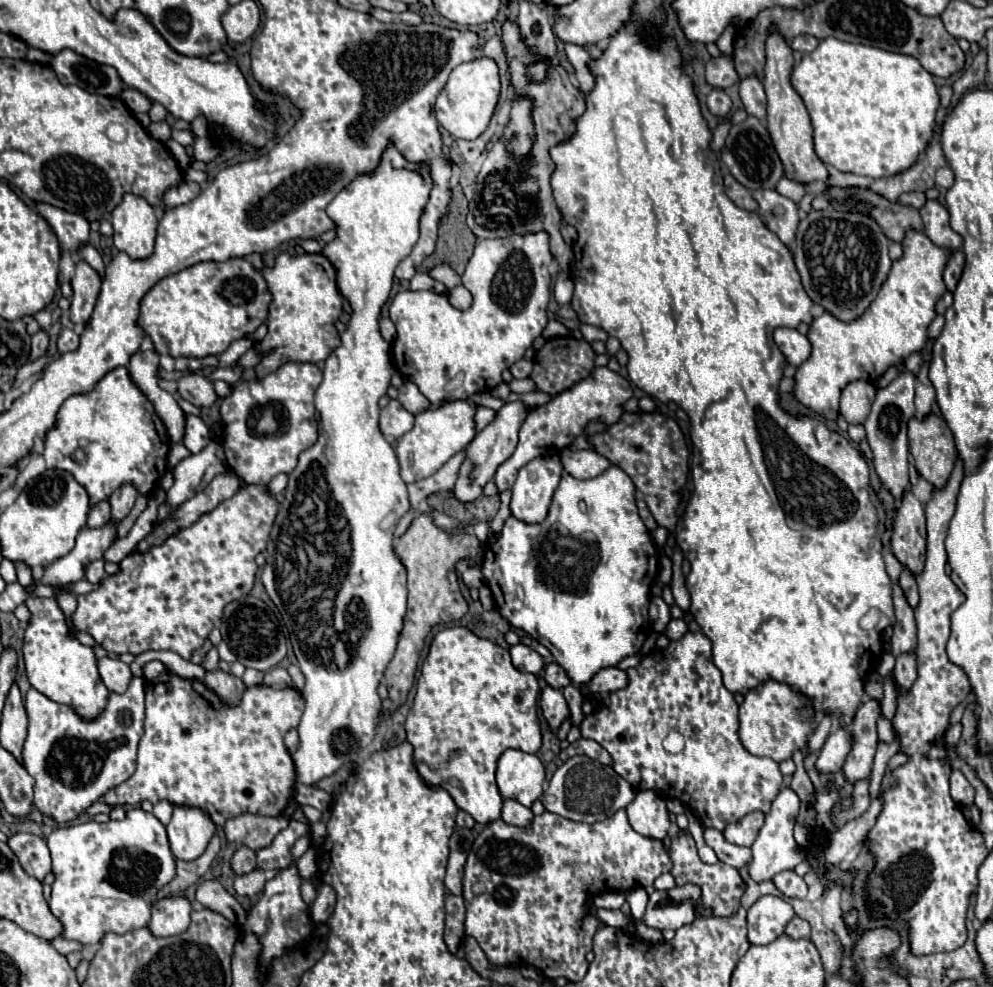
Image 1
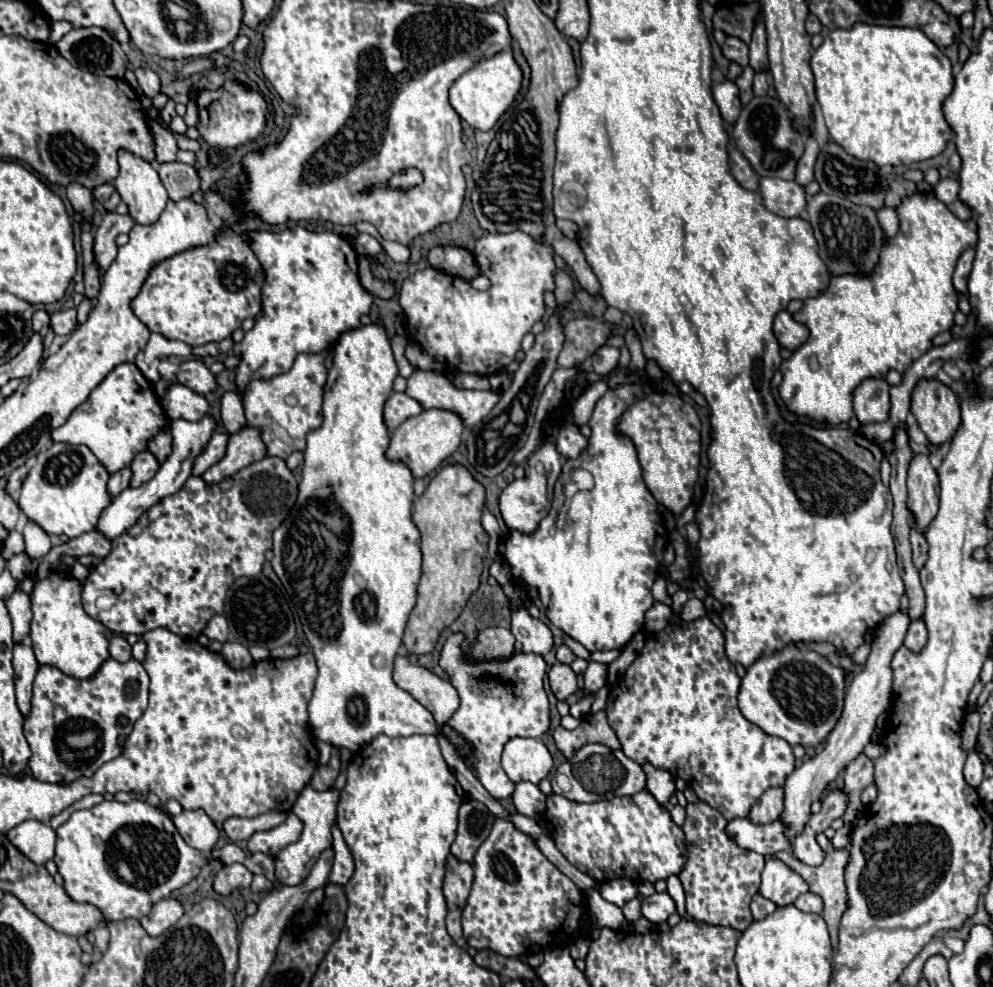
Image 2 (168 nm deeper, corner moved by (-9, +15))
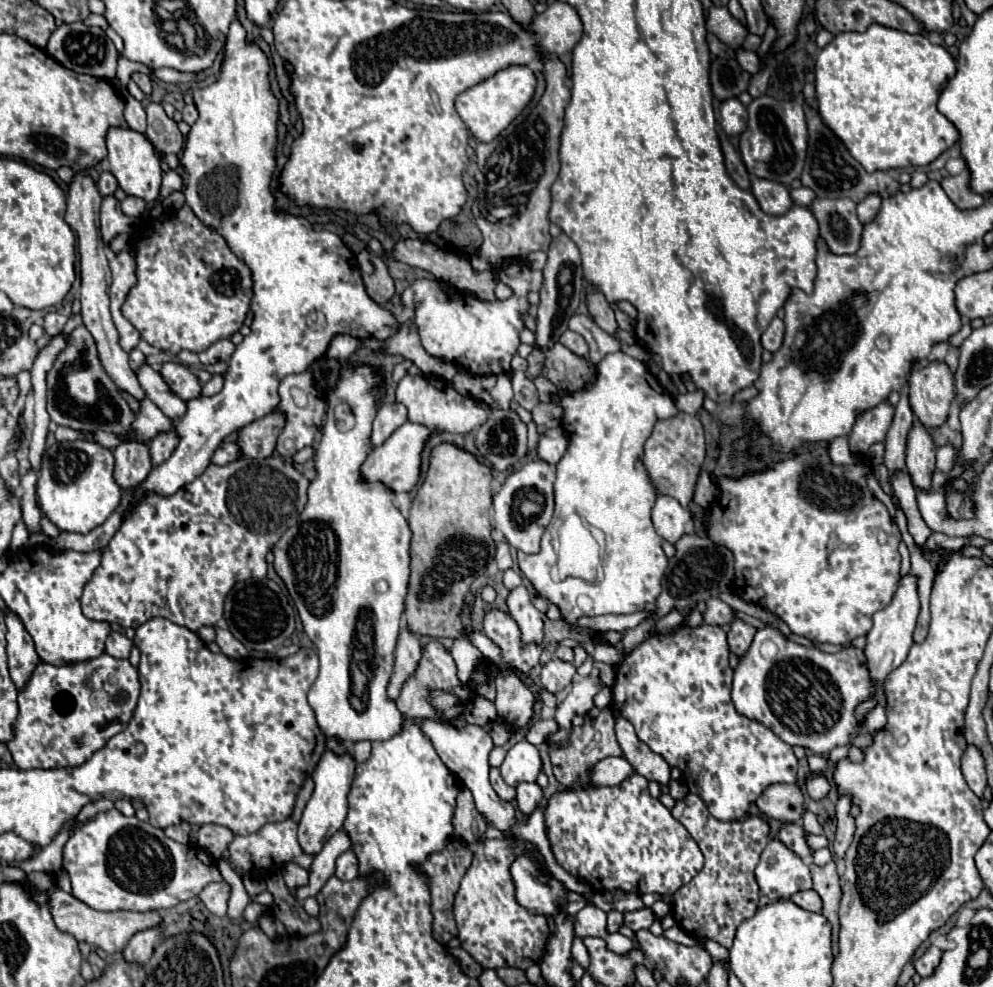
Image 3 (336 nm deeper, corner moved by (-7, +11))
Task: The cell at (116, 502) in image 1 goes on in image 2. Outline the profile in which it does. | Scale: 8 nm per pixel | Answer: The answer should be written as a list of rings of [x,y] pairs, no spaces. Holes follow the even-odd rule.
[[[146,450],[146,452],[140,452],[134,462],[132,462],[132,480],[130,480],[130,486],[136,488],[144,482],[148,482],[160,468],[160,464],[156,462],[156,458]]]

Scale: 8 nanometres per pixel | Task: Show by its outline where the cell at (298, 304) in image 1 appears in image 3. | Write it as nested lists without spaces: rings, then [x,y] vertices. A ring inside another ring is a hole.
[[[236,14],[224,46],[220,78],[210,86],[192,90],[192,98],[200,112],[200,118],[196,124],[192,124],[192,130],[186,136],[180,164],[188,174],[188,182],[184,188],[186,204],[206,226],[214,228],[226,240],[230,250],[252,272],[252,282],[254,282],[252,286],[254,296],[250,300],[250,308],[254,312],[254,320],[250,326],[252,332],[244,336],[244,340],[236,346],[236,352],[232,354],[228,370],[224,374],[224,388],[212,398],[200,396],[186,404],[186,414],[176,424],[176,432],[180,436],[178,448],[166,462],[162,462],[158,468],[152,468],[152,472],[142,484],[138,484],[132,506],[136,506],[142,494],[148,490],[170,496],[178,488],[200,476],[208,468],[214,450],[226,436],[278,408],[280,378],[288,374],[306,372],[306,368],[310,368],[314,360],[326,354],[326,348],[336,334],[348,334],[358,340],[366,340],[372,336],[376,340],[386,340],[388,336],[394,334],[392,330],[398,328],[396,316],[390,310],[376,304],[366,294],[356,256],[350,252],[350,248],[342,242],[340,236],[328,230],[314,230],[304,216],[276,212],[274,208],[276,198],[270,190],[270,180],[276,170],[280,102],[270,90],[268,74],[270,74],[270,64],[266,54],[258,44],[246,38],[246,28],[240,24]]]

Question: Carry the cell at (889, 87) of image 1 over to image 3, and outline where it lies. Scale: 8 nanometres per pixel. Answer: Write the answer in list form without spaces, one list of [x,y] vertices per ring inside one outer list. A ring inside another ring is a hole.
[[[872,24],[866,32],[842,32],[820,52],[814,72],[818,110],[826,126],[846,144],[866,172],[926,166],[954,146],[960,136],[956,126],[936,108],[940,90],[956,74],[956,62],[944,46],[932,44],[924,34],[908,34],[880,24]]]

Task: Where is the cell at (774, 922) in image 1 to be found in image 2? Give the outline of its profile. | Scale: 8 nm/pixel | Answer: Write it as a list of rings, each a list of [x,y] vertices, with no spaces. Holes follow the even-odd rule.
[[[774,858],[766,860],[760,884],[760,894],[764,898],[772,900],[778,908],[784,908],[788,904],[794,904],[794,900],[806,892],[808,884],[796,872],[792,872],[784,862]]]

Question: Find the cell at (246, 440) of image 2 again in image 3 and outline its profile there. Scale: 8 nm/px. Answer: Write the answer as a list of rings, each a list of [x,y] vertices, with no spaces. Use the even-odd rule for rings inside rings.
[[[280,410],[266,414],[262,420],[254,420],[240,430],[238,446],[244,458],[268,458],[276,448],[276,440],[286,424],[286,416]]]

